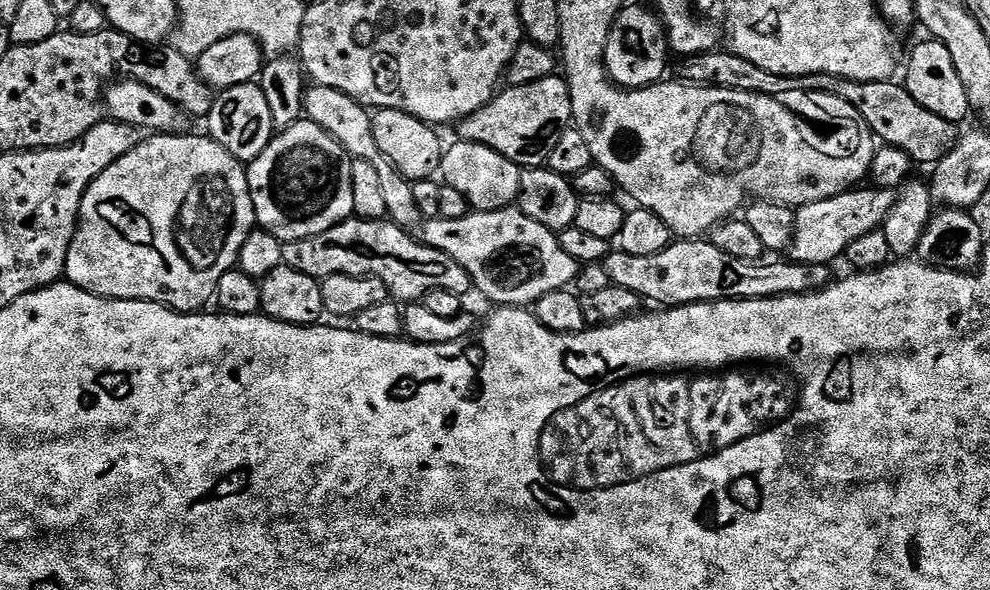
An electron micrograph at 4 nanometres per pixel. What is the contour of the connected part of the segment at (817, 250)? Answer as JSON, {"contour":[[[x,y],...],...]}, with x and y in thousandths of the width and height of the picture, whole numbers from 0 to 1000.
{"contour":[[[866,315],[842,336],[807,347],[803,354],[804,381],[798,422],[799,439],[811,447],[839,449],[840,441],[847,434],[849,439],[856,429],[859,410],[871,403],[871,397],[886,392],[903,349],[905,325],[900,319],[873,317]]]}

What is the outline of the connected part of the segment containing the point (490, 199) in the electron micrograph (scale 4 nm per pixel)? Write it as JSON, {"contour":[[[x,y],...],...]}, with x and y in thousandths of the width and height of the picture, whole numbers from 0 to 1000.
{"contour":[[[462,236],[461,244],[453,244],[448,266],[444,269],[443,297],[448,298],[452,317],[463,322],[471,336],[474,354],[483,359],[502,359],[516,353],[525,337],[525,286],[515,268],[507,268],[495,247],[480,244],[474,237]]]}

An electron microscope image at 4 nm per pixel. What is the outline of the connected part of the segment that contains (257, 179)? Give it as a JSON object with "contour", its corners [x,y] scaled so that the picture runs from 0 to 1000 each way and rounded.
{"contour":[[[304,200],[297,214],[282,219],[269,254],[265,254],[265,261],[261,261],[261,268],[257,268],[248,285],[260,381],[283,408],[290,410],[317,403],[353,371],[358,361],[358,322],[354,317],[356,275],[357,266],[351,254],[316,203]]]}

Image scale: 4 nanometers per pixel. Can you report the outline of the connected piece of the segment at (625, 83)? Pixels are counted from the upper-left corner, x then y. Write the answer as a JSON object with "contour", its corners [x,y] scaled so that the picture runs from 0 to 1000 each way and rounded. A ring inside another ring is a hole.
{"contour":[[[631,5],[620,31],[612,64],[610,115],[615,136],[626,149],[656,149],[672,134],[671,120],[675,115],[675,53],[671,49],[670,34],[658,14],[646,7]]]}

